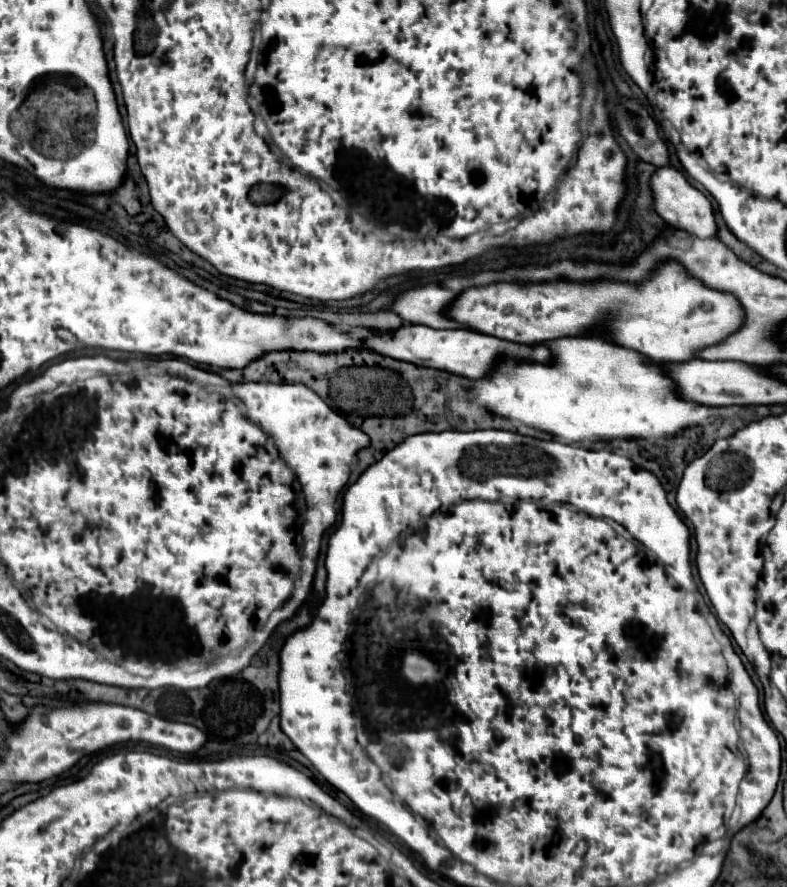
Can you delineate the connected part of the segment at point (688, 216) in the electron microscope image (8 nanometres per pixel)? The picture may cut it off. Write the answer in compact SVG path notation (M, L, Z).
M658 167L650 177L650 191L652 191L656 213L668 225L680 227L698 237L714 237L716 235L716 223L714 223L714 213L712 213L710 201L706 199L706 195L702 195L698 189L694 189L678 169Z

